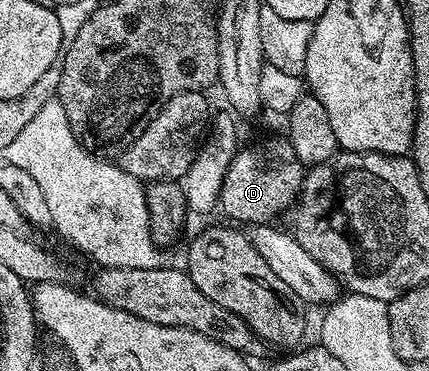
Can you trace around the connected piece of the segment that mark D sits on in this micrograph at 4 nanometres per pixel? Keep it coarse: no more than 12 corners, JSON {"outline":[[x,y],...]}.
{"outline":[[282,134],[240,146],[219,207],[270,224],[299,198],[305,165]]}

